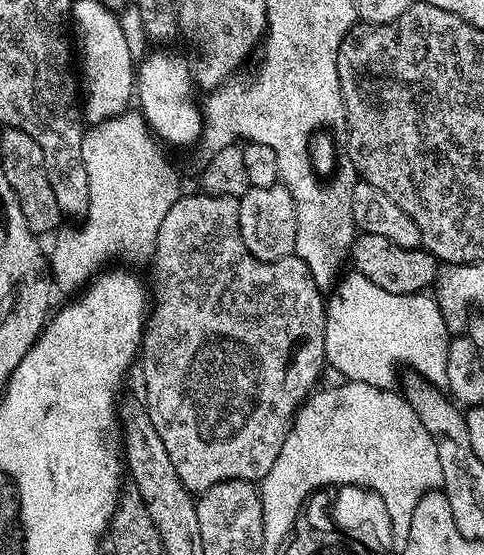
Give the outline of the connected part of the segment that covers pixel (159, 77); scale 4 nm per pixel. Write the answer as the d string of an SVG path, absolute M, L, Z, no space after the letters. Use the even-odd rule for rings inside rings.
M165 50L153 51L157 52L151 53L135 68L135 100L136 103L141 103L139 113L162 141L194 145L201 136L203 112L198 101L197 104L193 101L192 92L195 84L191 79L190 61L180 60L177 56L168 56Z

